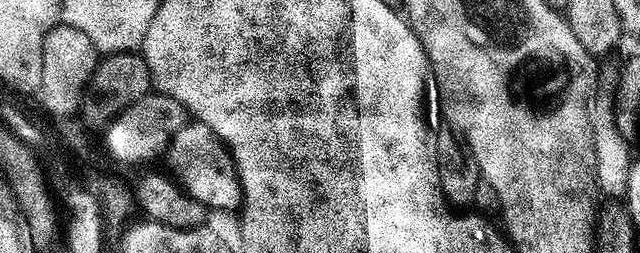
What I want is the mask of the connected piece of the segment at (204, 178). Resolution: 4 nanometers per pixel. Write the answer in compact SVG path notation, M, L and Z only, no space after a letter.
M191 120L172 138L167 151L167 159L173 171L188 194L194 196L207 210L223 212L237 211L244 203L244 190L241 189L237 175L236 162L217 133L212 132L207 124Z

